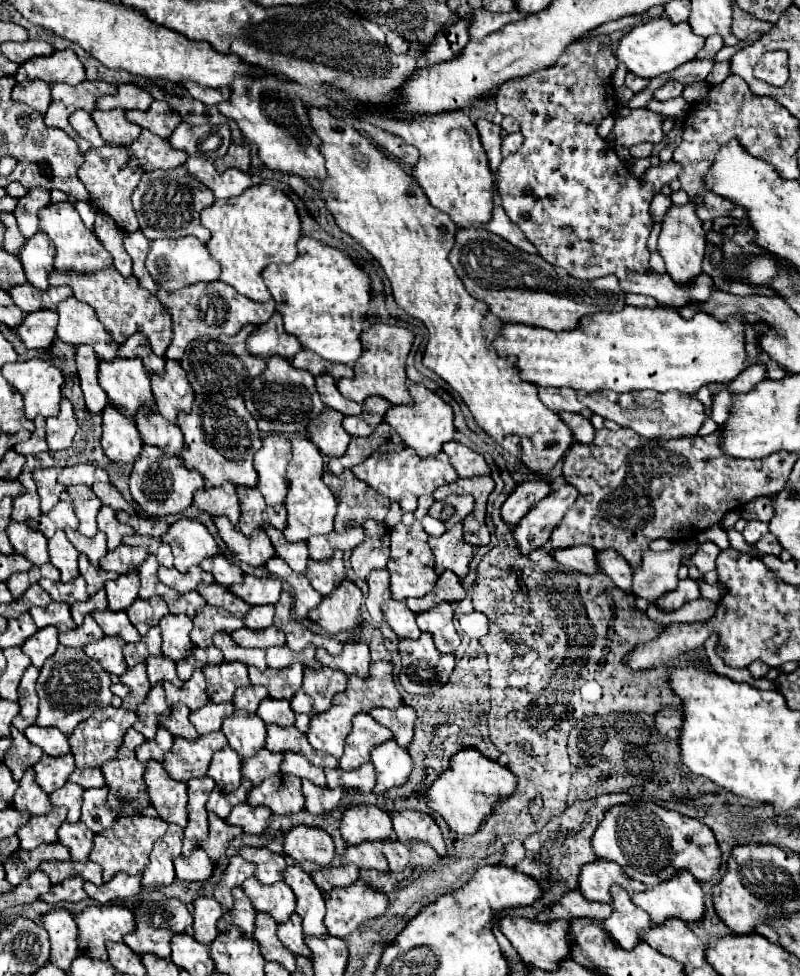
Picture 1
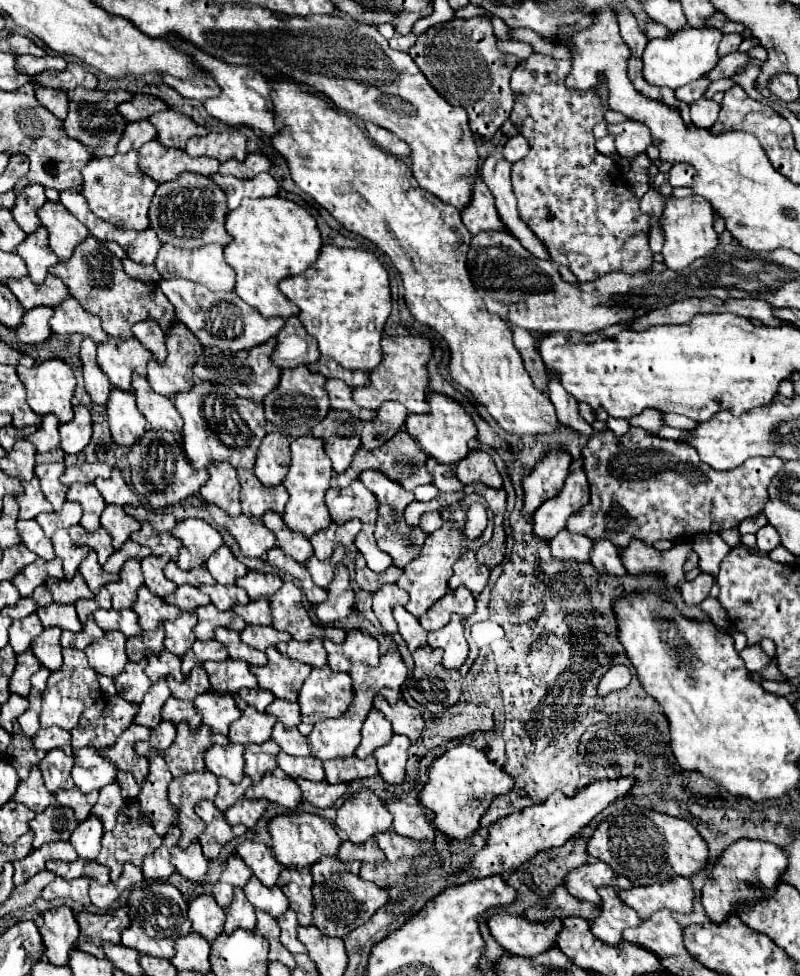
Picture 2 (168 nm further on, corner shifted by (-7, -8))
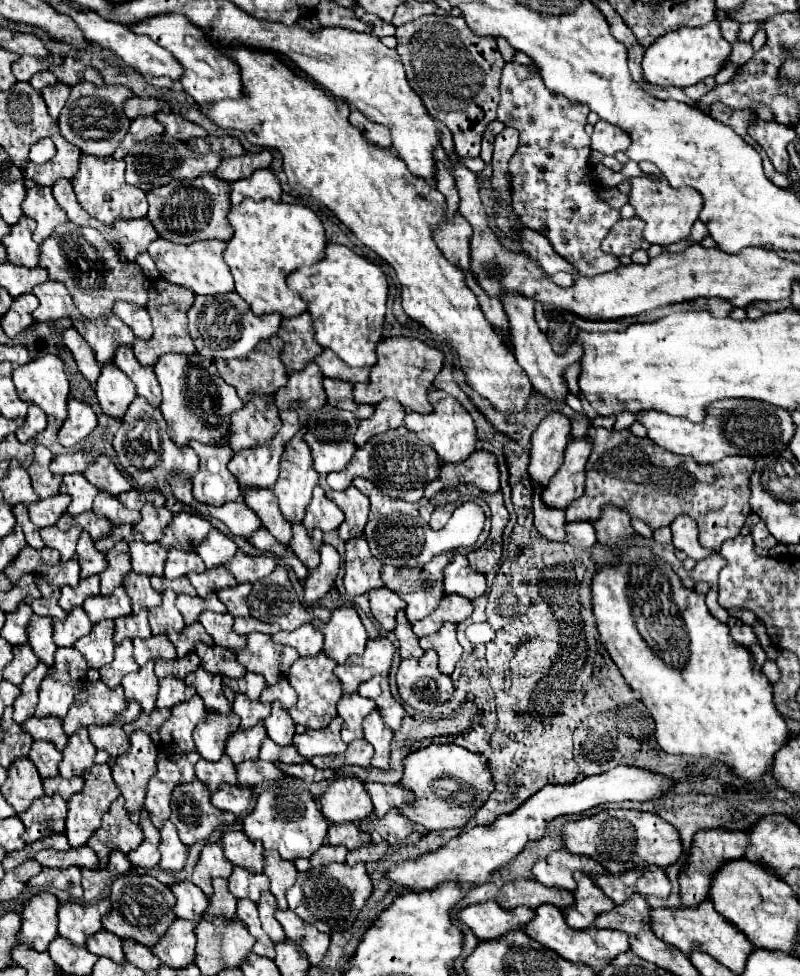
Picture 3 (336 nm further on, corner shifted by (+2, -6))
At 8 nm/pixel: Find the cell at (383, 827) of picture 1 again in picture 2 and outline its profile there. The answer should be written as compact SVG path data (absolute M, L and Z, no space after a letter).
M361 790L361 792L355 792L355 796L351 796L349 800L345 800L341 808L337 808L335 824L347 832L353 844L361 844L379 832L391 830L391 814L371 790Z

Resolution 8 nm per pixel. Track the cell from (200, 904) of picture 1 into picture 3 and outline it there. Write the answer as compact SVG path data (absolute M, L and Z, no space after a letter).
M190 880L170 884L170 890L176 896L176 906L174 906L176 916L182 920L200 922L208 906L208 898L204 896L204 892L200 892L200 888L196 888Z

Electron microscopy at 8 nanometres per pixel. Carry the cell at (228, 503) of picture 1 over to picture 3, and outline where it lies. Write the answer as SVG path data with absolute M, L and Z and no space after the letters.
M192 440L190 444L200 456L198 472L192 476L194 498L210 506L238 500L240 484L228 470L228 462L234 456L228 442L222 444L222 448L216 448L216 444L202 444L198 440Z

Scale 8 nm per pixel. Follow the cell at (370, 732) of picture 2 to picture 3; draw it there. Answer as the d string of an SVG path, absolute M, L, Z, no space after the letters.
M356 692L350 696L342 696L338 704L338 716L344 720L342 724L342 740L350 744L356 738L362 738L362 720L376 708L374 700L360 698Z

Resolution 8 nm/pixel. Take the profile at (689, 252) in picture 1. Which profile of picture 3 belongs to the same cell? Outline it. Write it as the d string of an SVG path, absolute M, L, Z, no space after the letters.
M630 178L630 204L636 210L636 216L646 222L644 228L644 238L650 244L672 244L680 242L690 236L692 224L698 220L700 208L702 208L702 198L694 188L682 186L682 188L672 188L666 180L654 182L650 178Z

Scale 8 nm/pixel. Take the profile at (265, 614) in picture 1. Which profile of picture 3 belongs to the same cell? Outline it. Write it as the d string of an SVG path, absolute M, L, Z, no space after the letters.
M238 584L234 588L222 588L218 592L218 598L228 608L228 614L232 614L232 616L248 616L246 598L248 598L250 590L252 590L252 584Z

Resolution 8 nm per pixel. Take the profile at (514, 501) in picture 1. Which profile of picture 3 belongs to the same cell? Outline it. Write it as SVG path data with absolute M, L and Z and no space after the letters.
M550 412L534 430L528 472L536 484L546 486L560 468L564 460L568 432L570 420L562 412Z

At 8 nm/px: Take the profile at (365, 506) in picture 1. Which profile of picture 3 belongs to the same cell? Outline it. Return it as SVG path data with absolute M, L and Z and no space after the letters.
M348 488L344 492L332 492L326 490L326 496L338 504L338 508L344 512L346 520L338 528L338 536L346 542L348 538L362 536L366 520L368 520L368 498L358 488Z

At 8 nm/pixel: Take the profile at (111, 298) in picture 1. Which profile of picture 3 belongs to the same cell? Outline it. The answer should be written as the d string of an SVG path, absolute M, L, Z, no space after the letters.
M72 222L56 226L54 232L40 244L40 266L48 270L50 280L66 284L84 318L110 316L116 300L128 300L140 306L146 306L148 302L150 278L146 276L146 280L140 282L136 276L126 274L126 264L118 258L118 252L94 228L82 228Z

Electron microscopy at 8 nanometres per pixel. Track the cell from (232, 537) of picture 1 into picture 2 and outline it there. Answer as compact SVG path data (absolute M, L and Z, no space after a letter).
M207 506L213 520L223 526L239 544L239 550L247 558L263 558L267 550L271 550L277 544L277 538L273 538L273 532L267 530L261 522L249 522L243 514L237 518L229 518L221 508Z

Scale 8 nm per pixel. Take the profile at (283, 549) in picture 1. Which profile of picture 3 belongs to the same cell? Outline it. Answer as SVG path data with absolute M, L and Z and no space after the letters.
M250 488L250 490L244 490L242 496L244 496L244 502L260 516L262 524L272 532L272 536L280 540L280 544L288 544L292 540L290 522L284 520L276 504L276 496L270 488Z

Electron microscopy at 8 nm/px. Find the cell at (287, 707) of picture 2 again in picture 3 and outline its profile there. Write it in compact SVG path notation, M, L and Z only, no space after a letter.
M278 680L276 684L270 684L264 688L264 692L260 694L262 702L280 702L284 704L284 708L290 708L292 704L296 704L296 692L294 688L288 684L288 680Z

